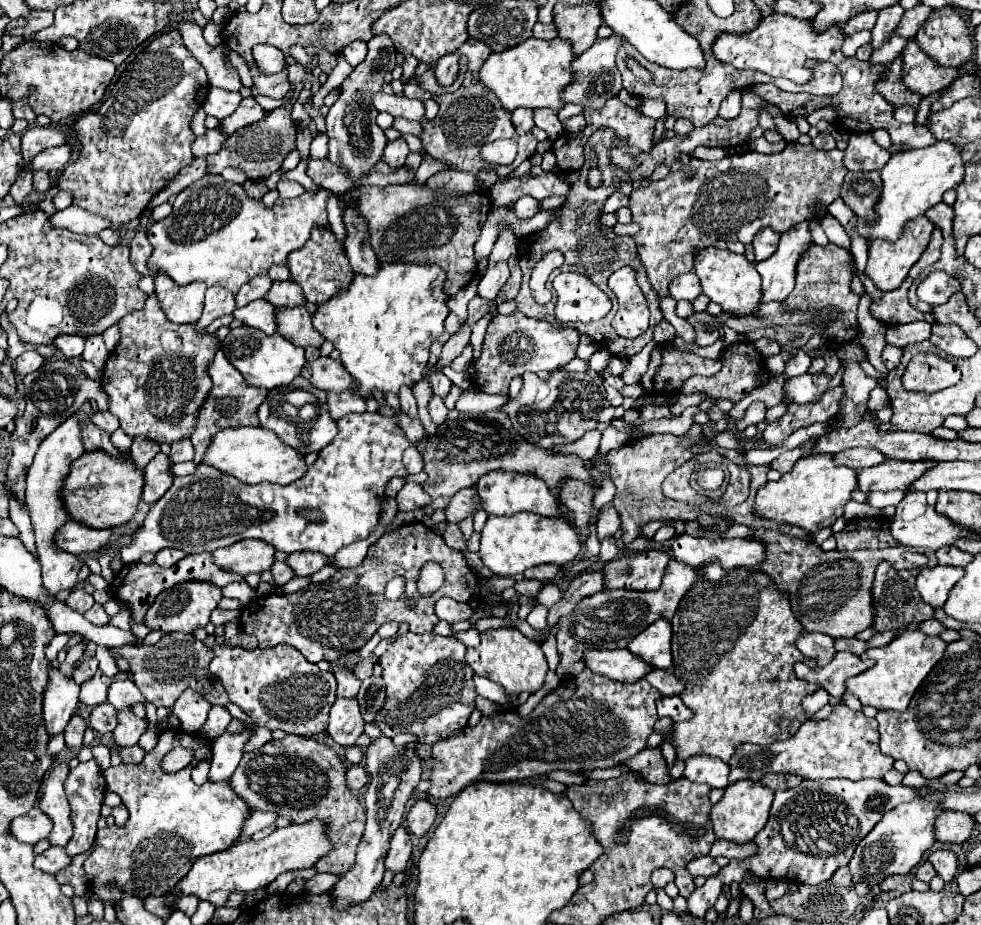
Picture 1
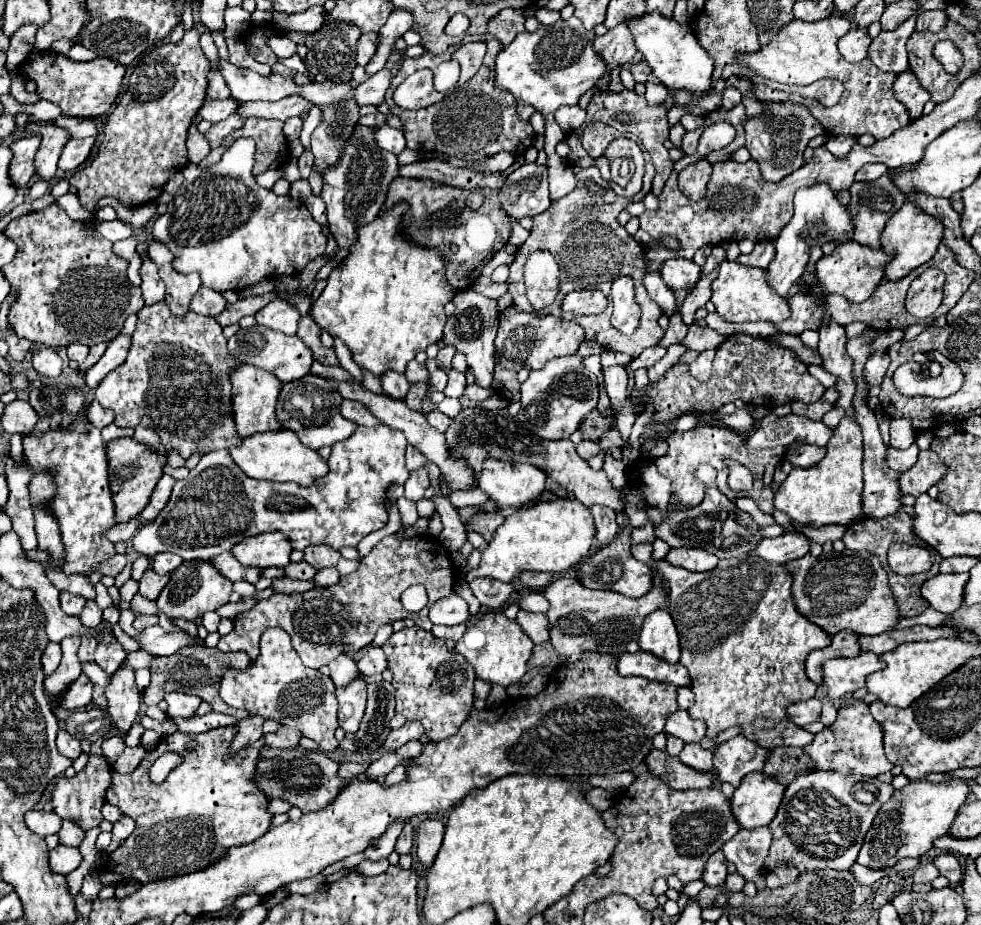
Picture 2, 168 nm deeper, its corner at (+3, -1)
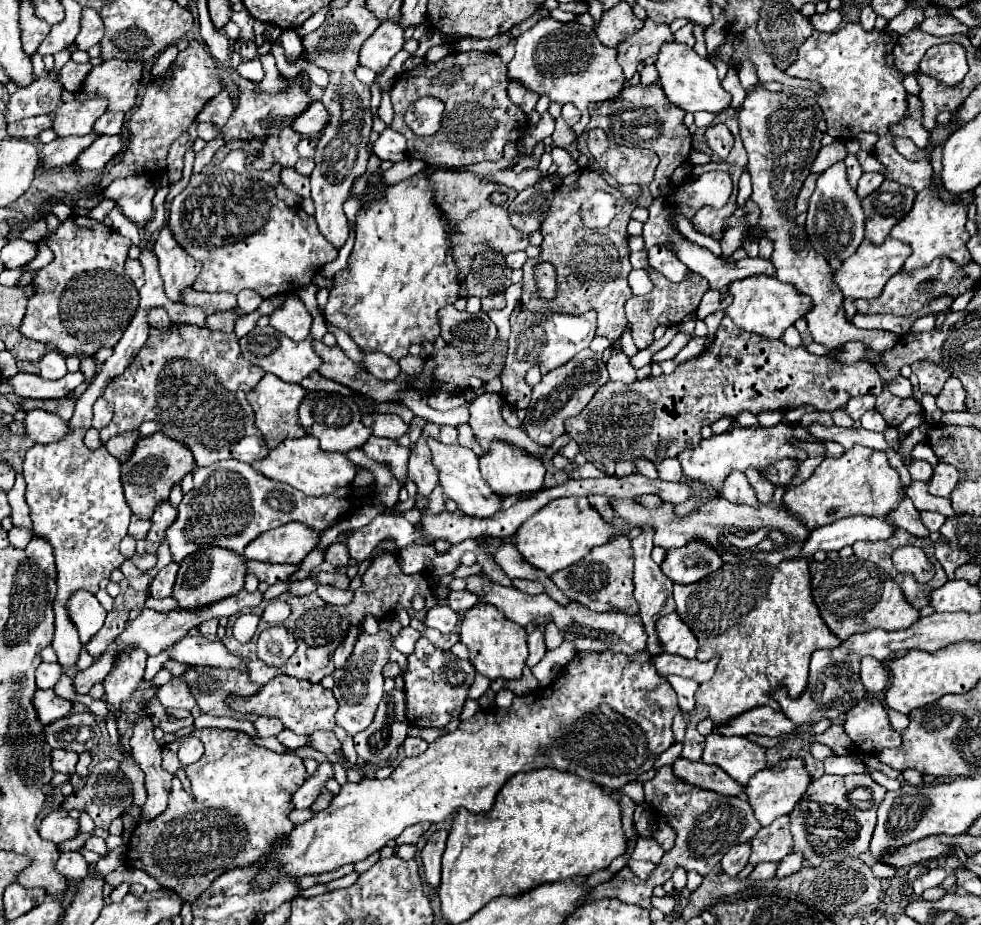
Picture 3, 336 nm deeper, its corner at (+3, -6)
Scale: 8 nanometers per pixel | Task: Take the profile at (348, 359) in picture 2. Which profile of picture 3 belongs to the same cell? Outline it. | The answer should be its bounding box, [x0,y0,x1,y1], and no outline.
[269,294,313,342]

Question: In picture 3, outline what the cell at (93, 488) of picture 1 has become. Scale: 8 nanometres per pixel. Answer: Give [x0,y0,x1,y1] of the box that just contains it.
[121,432,193,520]

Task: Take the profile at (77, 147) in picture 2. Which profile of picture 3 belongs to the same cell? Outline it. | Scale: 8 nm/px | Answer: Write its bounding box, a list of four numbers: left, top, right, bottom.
[75,136,121,170]

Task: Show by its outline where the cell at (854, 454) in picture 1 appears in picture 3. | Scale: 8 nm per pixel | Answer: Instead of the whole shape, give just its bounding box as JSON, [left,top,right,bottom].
[909,460,933,482]

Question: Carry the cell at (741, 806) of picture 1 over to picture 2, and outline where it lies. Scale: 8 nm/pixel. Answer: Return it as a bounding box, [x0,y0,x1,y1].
[731,773,785,829]

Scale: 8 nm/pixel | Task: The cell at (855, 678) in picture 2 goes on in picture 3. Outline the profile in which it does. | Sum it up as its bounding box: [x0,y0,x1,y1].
[859,656,889,694]

